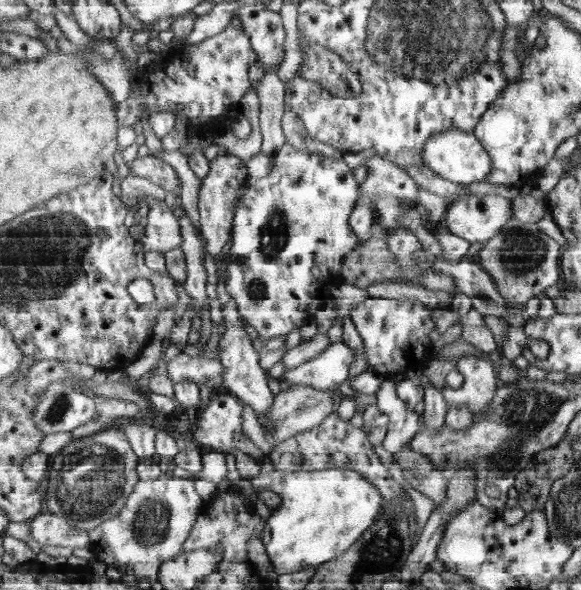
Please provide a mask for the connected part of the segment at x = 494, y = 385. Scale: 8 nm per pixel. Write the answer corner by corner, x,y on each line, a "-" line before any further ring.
463,356
457,360
457,369
464,380
462,387
458,389
443,389
448,408
465,404
471,408
474,416
487,412
489,404
493,403
493,396
497,395
497,388
502,384
495,373
493,361

